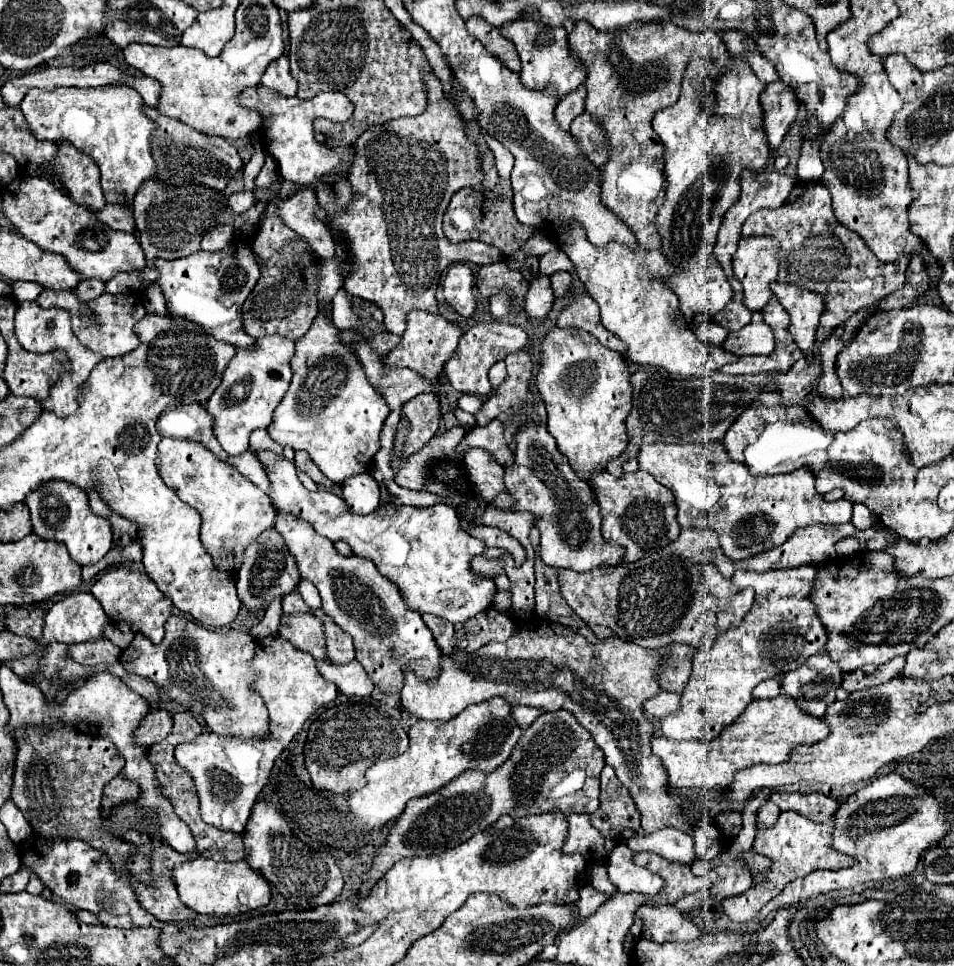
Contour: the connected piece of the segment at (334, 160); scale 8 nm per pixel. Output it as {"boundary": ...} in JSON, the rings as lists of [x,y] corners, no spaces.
{"boundary":[[[255,85],[239,95],[239,105],[259,111],[259,115],[263,117],[261,131],[265,137],[265,151],[275,157],[281,179],[315,189],[323,177],[327,177],[341,165],[341,159],[329,147],[315,141],[313,119],[325,118],[333,122],[345,122],[350,119],[354,107],[343,93],[331,91],[331,93],[319,93],[313,99],[299,99],[299,97],[287,99],[263,85]]]}

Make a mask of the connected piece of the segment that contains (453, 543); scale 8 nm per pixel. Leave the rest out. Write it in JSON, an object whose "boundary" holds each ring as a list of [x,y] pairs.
{"boundary":[[[255,451],[271,481],[271,503],[277,511],[295,515],[315,527],[315,531],[329,541],[345,541],[357,557],[371,559],[375,567],[389,577],[401,591],[407,607],[419,613],[433,613],[451,623],[471,619],[475,613],[485,611],[497,591],[493,579],[479,577],[471,569],[473,557],[485,551],[483,541],[467,535],[455,511],[437,503],[425,509],[405,505],[383,505],[369,515],[349,513],[347,503],[331,491],[307,491],[295,473],[295,465],[279,459],[273,451]]]}

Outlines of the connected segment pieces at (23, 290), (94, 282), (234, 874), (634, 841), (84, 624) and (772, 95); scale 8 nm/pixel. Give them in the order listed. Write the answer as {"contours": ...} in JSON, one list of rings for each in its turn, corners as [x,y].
{"contours":[[[[31,281],[13,283],[13,295],[17,301],[35,301],[41,291],[43,291],[43,287],[39,283],[31,283]]],[[[83,279],[83,281],[77,285],[77,289],[79,289],[77,297],[79,297],[81,301],[93,301],[93,299],[97,299],[99,295],[105,293],[105,283],[103,283],[101,279]]],[[[193,859],[173,869],[173,877],[177,883],[179,899],[201,915],[213,917],[229,917],[229,915],[245,915],[249,911],[261,909],[271,901],[271,887],[259,877],[257,871],[249,869],[245,861],[235,863],[217,863],[213,859]]],[[[661,829],[651,835],[637,833],[635,837],[627,839],[627,847],[633,849],[635,853],[639,851],[657,853],[663,859],[683,863],[683,865],[691,865],[697,859],[693,835],[687,835],[677,829]]],[[[71,593],[51,605],[45,615],[43,637],[37,641],[45,645],[47,641],[59,639],[59,643],[81,643],[87,639],[103,637],[103,627],[107,623],[107,615],[103,607],[91,593]]],[[[773,81],[765,87],[761,95],[761,107],[765,113],[763,127],[767,133],[767,141],[773,149],[777,149],[789,125],[797,119],[801,101],[795,97],[789,85],[783,85],[783,81]]]]}

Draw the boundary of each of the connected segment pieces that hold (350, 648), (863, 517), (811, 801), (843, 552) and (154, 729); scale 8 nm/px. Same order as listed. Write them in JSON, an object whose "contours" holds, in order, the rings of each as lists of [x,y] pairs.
{"contours":[[[[321,613],[321,621],[325,623],[325,639],[327,639],[327,659],[335,665],[345,665],[355,659],[355,645],[349,633],[345,633],[329,615]]],[[[855,503],[853,505],[853,513],[852,513],[852,524],[859,530],[865,530],[869,527],[873,526],[875,522],[875,516],[865,505],[861,505],[861,503]]],[[[797,793],[797,813],[809,817],[815,823],[823,823],[831,819],[837,809],[839,809],[839,801],[833,797],[827,797],[823,793],[813,793],[813,795]]],[[[843,539],[837,543],[839,557],[853,557],[857,551],[859,551],[859,543],[855,539]]],[[[153,709],[143,719],[139,729],[135,731],[135,741],[137,741],[137,745],[151,747],[151,745],[163,741],[171,733],[171,727],[173,727],[173,717],[169,715],[169,711]]]]}

